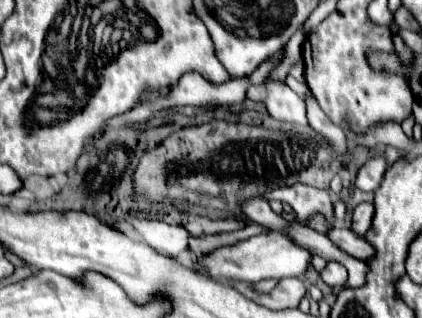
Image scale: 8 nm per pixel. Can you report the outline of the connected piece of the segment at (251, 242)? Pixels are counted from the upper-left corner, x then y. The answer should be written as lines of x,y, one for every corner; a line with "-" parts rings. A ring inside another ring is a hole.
272,230
270,234
258,234
234,246
222,246
210,252
200,254
200,266
204,266
206,276
214,280
242,280
242,282
260,282
260,280
282,280
290,276
304,276
310,262
310,252
294,244
284,232

